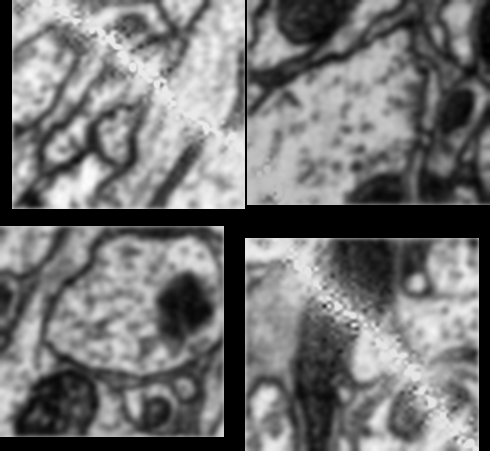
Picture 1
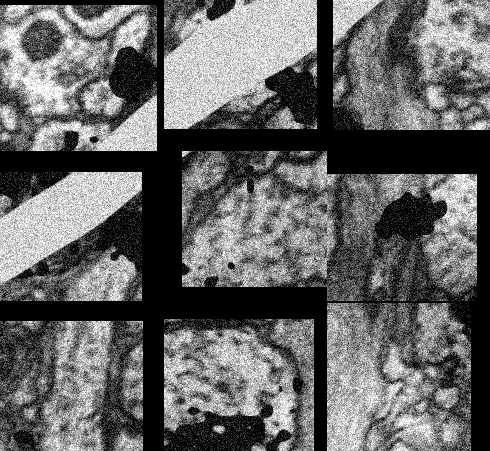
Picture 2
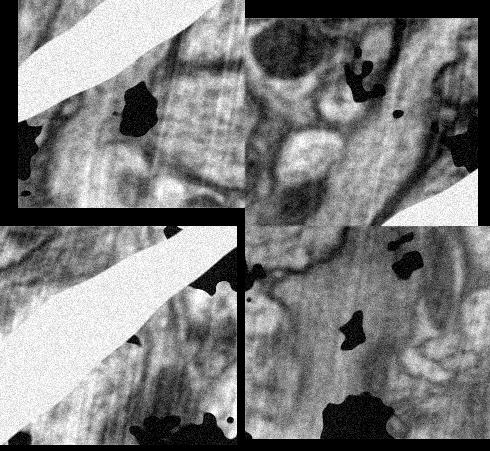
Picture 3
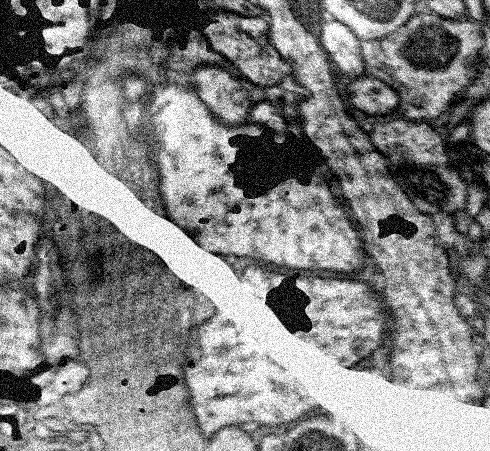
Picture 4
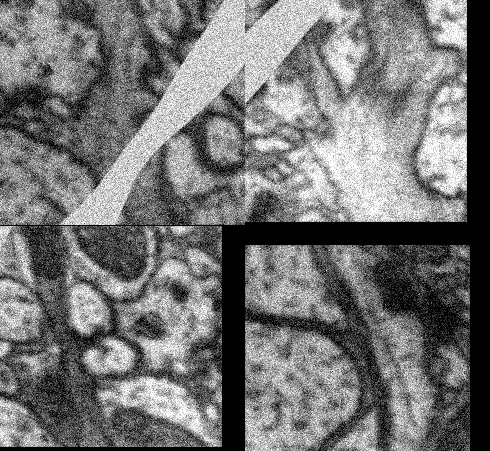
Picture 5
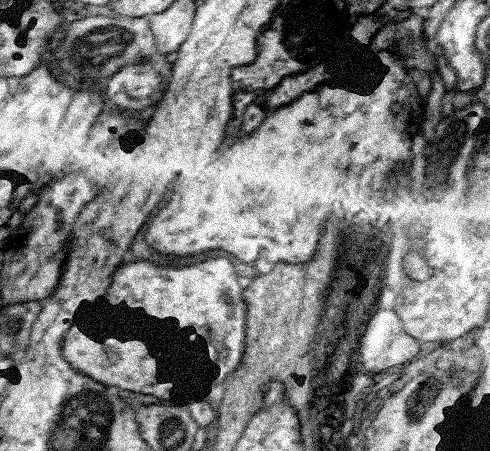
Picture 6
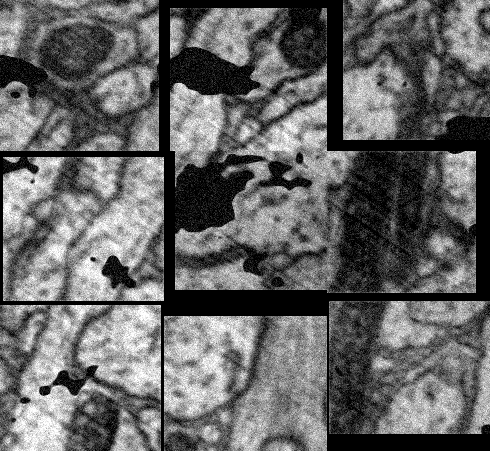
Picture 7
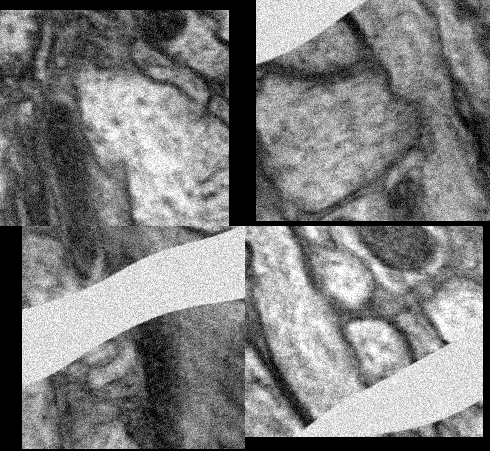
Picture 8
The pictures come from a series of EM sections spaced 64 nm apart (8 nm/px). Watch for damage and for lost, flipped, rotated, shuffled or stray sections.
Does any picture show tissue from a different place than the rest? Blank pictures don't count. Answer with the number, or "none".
none

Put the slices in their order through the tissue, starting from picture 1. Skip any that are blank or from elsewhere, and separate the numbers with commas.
1, 6, 7, 8, 3, 4, 2, 5

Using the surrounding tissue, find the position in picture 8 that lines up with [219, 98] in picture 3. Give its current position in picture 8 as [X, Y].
[327, 114]

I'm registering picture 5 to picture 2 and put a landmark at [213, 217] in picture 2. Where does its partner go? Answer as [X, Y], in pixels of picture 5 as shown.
[43, 435]

